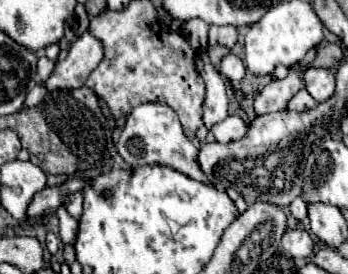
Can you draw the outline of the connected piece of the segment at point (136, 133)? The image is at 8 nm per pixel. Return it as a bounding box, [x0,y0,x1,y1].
[117,103,213,185]

